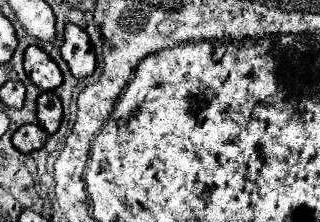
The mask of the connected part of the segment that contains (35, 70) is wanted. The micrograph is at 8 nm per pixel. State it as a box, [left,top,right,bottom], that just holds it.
[23,46,63,90]

